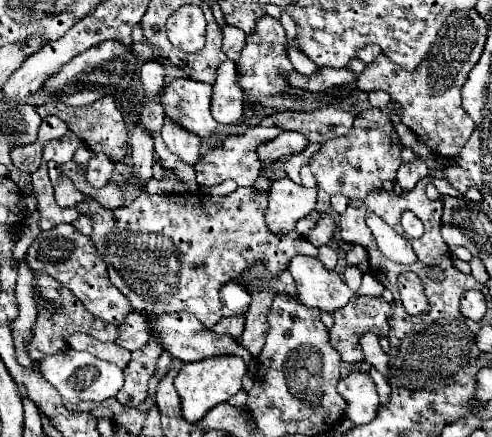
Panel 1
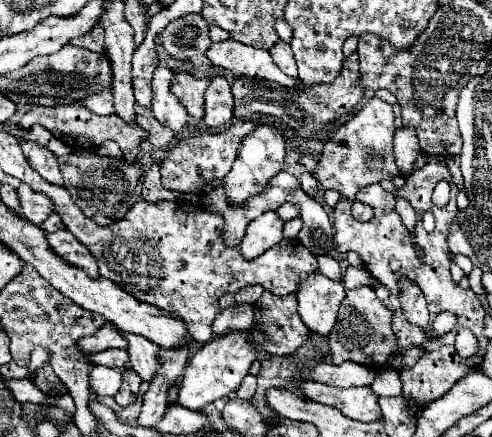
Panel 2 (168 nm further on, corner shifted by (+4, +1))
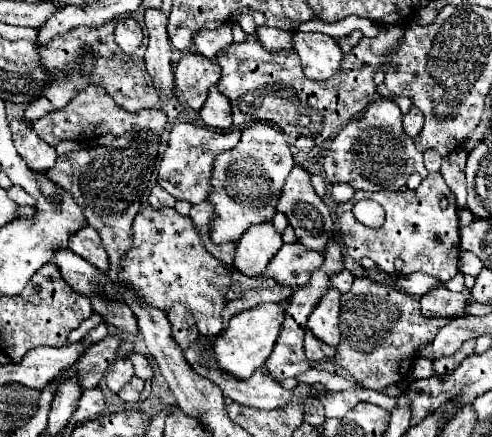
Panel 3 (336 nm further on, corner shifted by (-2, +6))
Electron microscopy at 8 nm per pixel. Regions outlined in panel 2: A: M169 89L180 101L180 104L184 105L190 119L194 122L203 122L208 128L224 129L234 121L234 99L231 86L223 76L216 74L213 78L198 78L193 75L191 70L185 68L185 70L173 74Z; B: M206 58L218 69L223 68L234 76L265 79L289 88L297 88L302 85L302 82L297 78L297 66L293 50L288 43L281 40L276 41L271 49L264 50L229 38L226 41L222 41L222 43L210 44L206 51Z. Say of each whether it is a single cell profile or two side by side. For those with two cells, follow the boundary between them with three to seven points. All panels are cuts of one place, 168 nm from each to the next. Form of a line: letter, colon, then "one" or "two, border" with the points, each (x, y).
A: two, border (211, 78), (203, 92), (204, 114), (202, 121)
B: two, border (267, 49), (273, 62), (289, 76), (296, 78)

